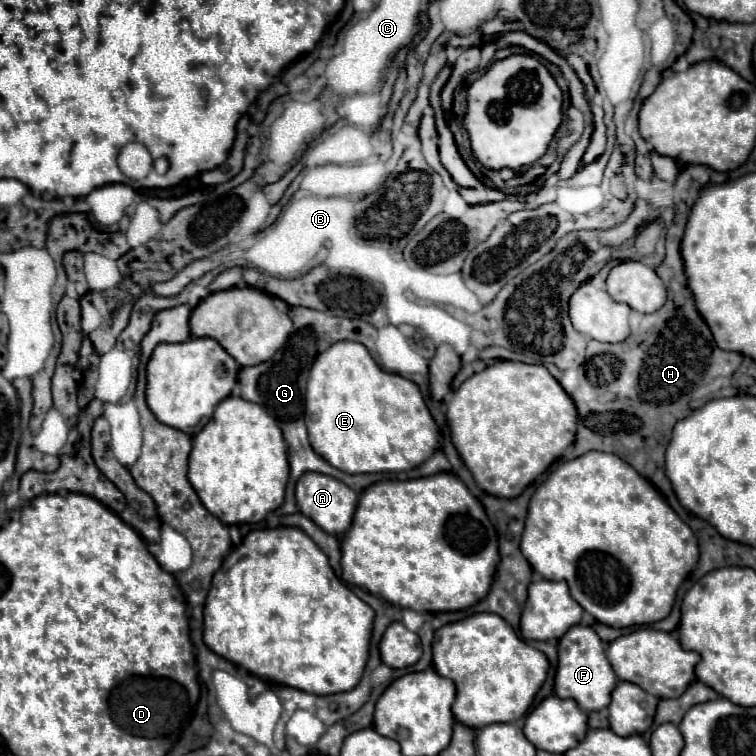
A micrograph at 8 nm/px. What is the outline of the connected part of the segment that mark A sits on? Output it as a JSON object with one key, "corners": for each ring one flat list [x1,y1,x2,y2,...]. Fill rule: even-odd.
{"corners":[[305,472,299,480,297,480,297,488,295,488,295,498,297,498,297,506,299,510,311,518,319,528,323,528,329,534,343,534,347,532,347,528,351,526,353,520,353,512,355,512,355,504,357,504,357,494,345,486,343,482,327,476,327,474,319,474,319,472]]}

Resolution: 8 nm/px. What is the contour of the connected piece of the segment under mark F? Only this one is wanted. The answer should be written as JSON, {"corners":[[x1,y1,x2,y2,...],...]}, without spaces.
{"corners":[[573,626,559,640,559,662,555,672,555,694,559,698,571,698,583,712,603,710,611,700,611,692,617,684,617,676,605,656,603,642,589,626]]}

